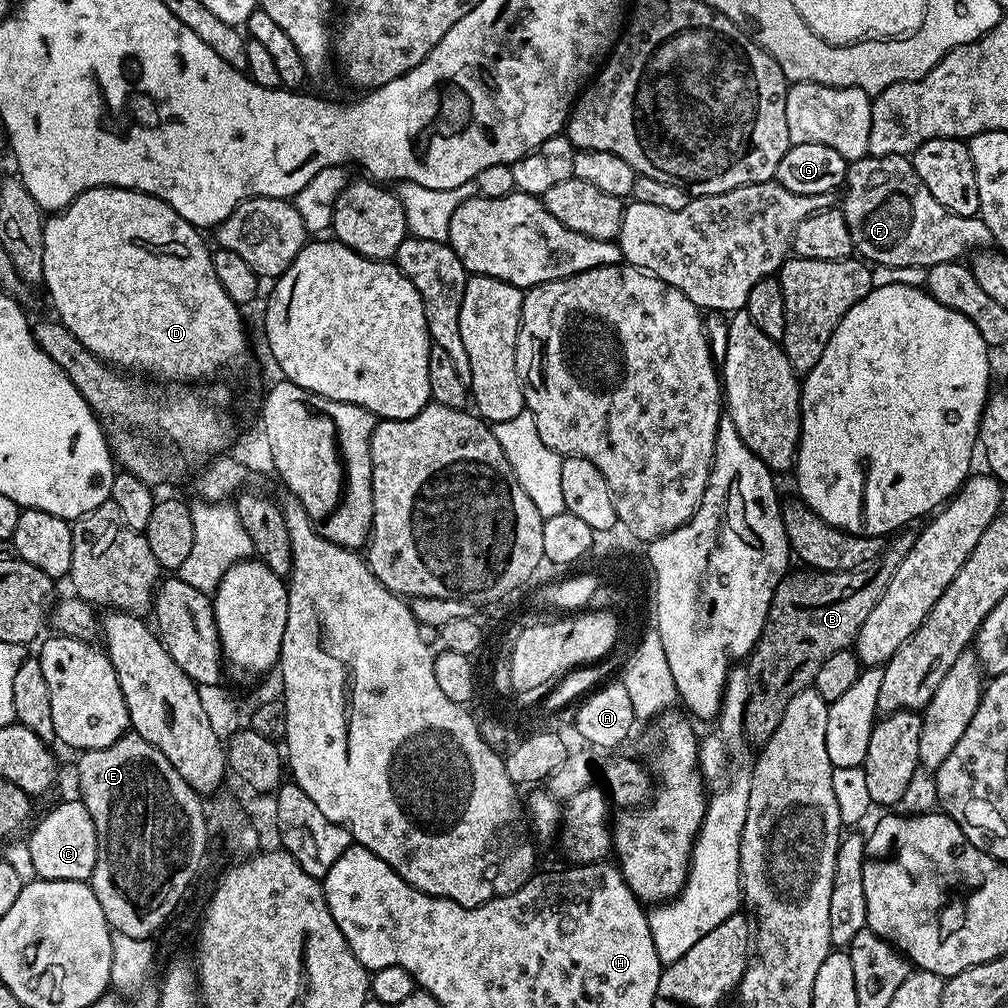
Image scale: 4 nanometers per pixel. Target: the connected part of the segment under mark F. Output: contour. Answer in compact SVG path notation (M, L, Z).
M869 154L861 160L851 161L843 192L842 211L850 230L852 247L873 265L929 269L938 266L938 262L960 260L973 250L993 243L990 230L979 215L954 214L946 210L930 190L926 190L926 182L918 178L908 156Z

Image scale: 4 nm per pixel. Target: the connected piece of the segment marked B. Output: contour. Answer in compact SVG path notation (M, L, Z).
M901 530L885 543L882 554L866 566L841 572L789 571L774 590L768 617L756 649L747 657L750 674L750 698L746 702L744 734L749 745L763 746L778 730L778 722L794 694L811 688L822 662L838 650L852 648L862 622L886 594L894 570L910 554L916 532Z

